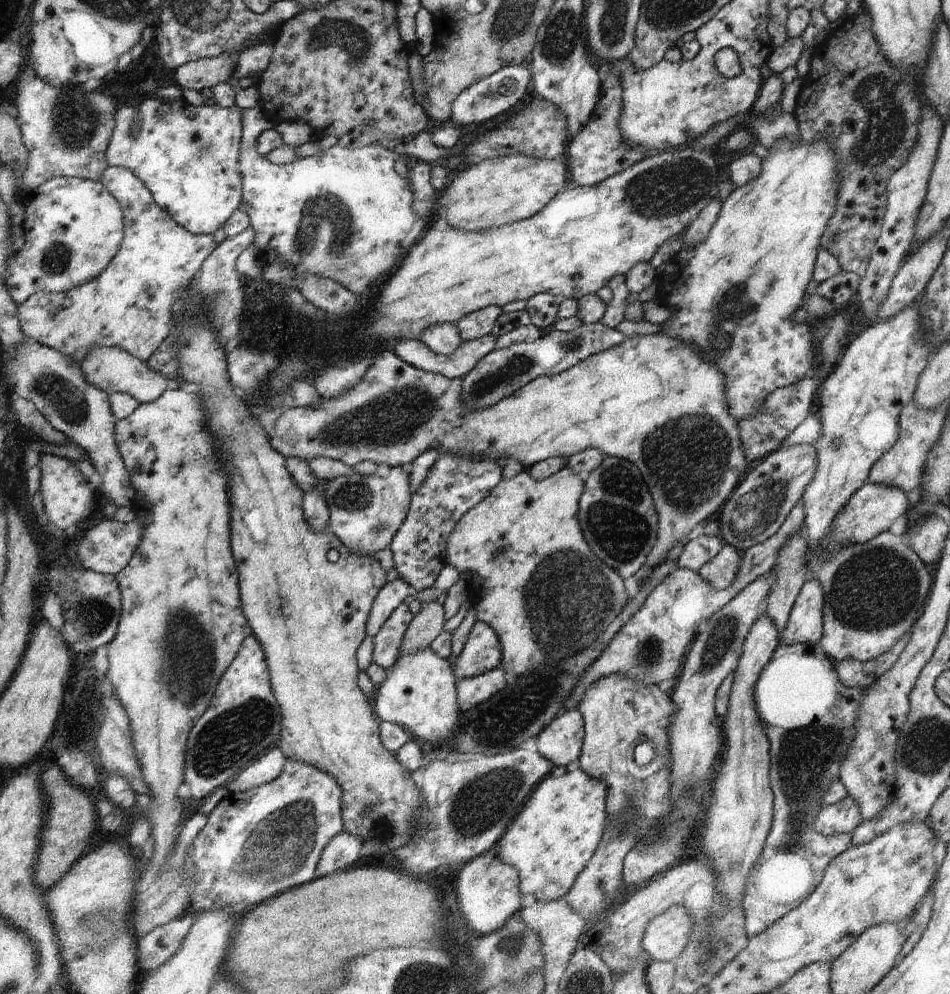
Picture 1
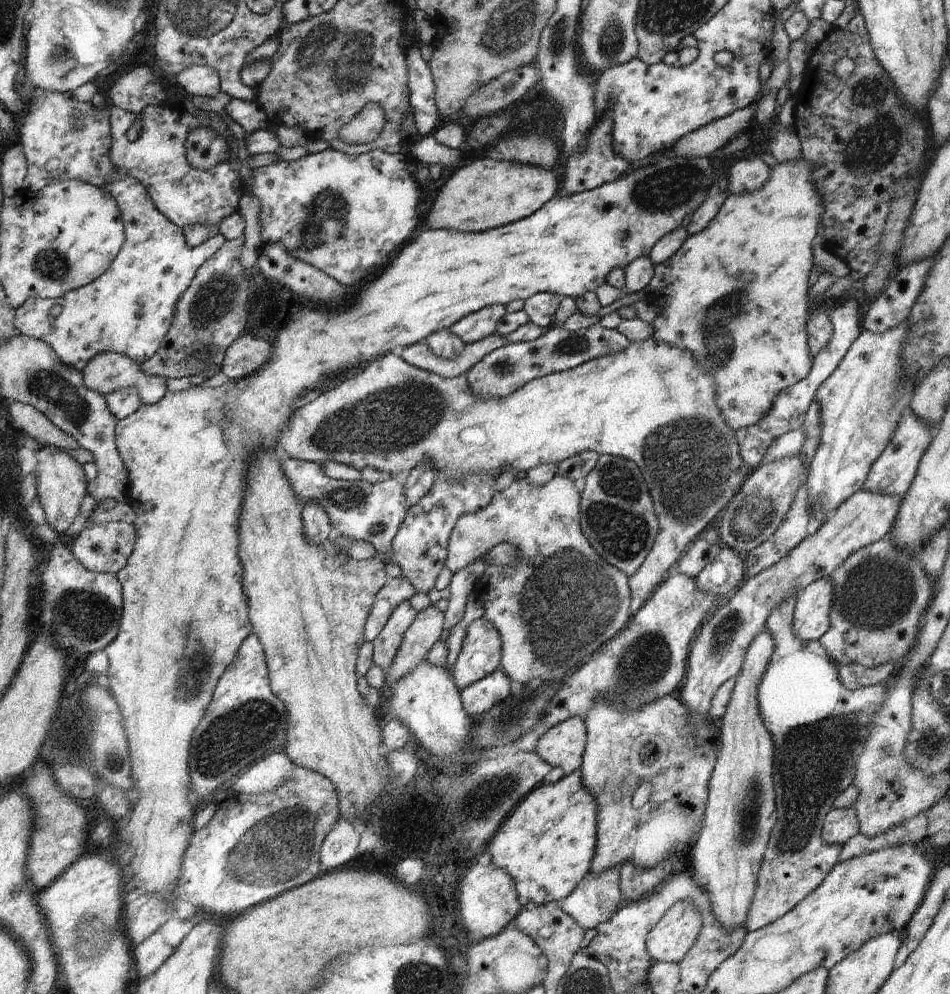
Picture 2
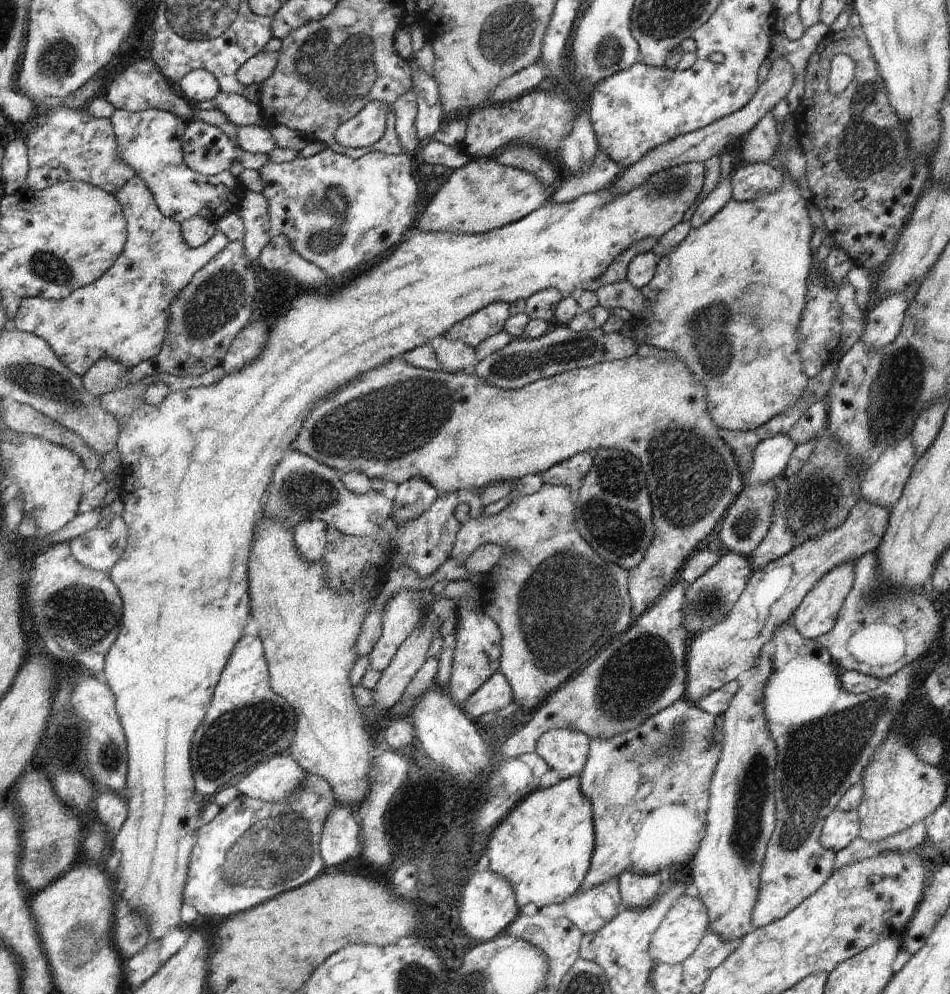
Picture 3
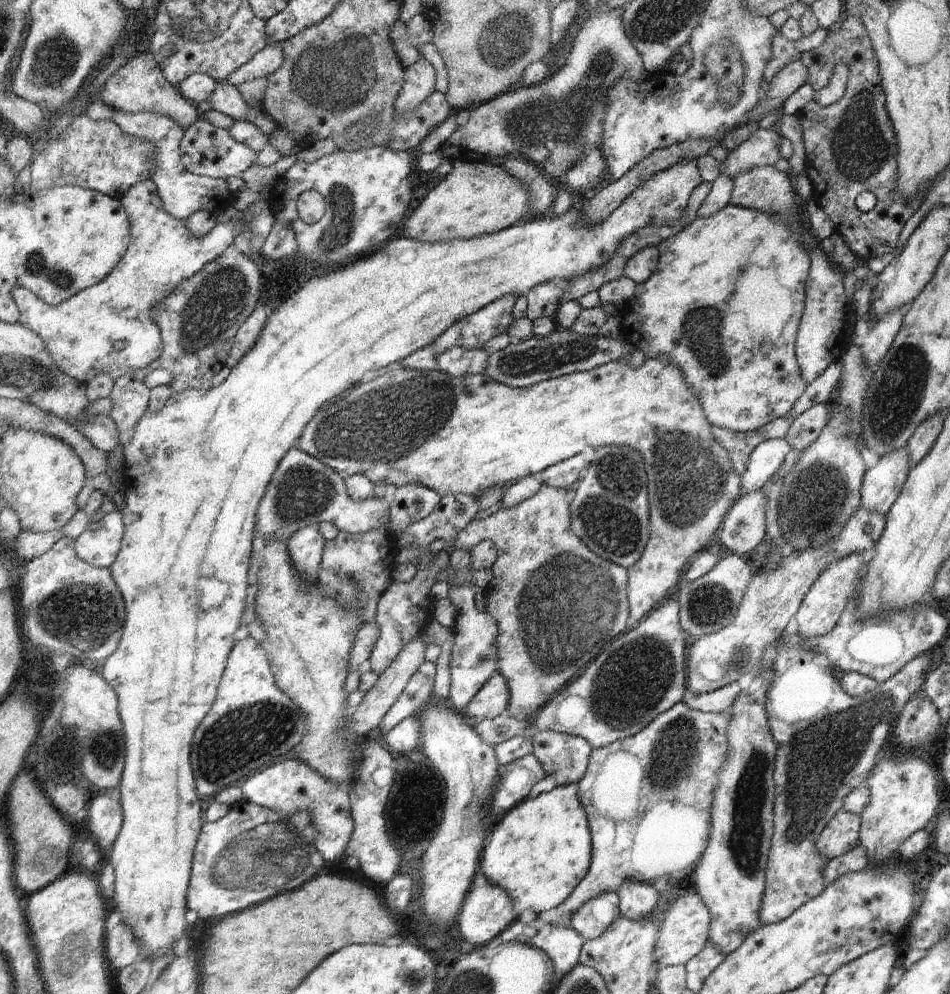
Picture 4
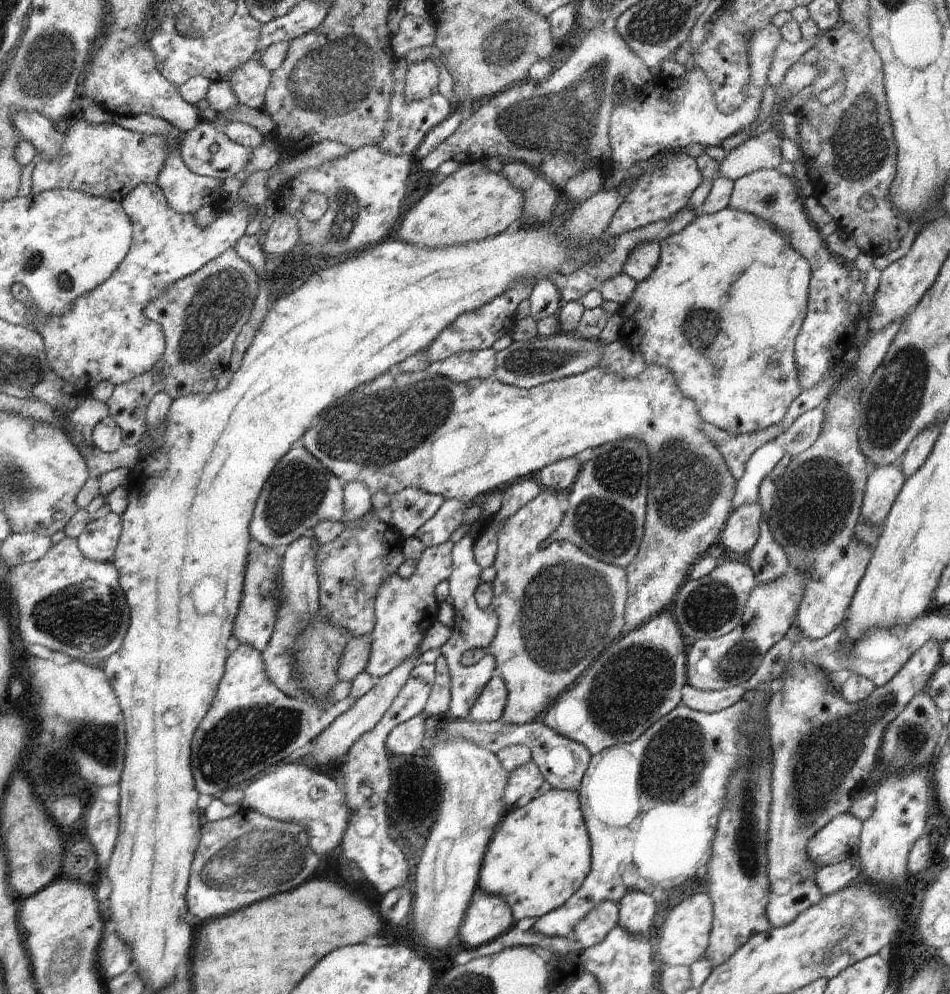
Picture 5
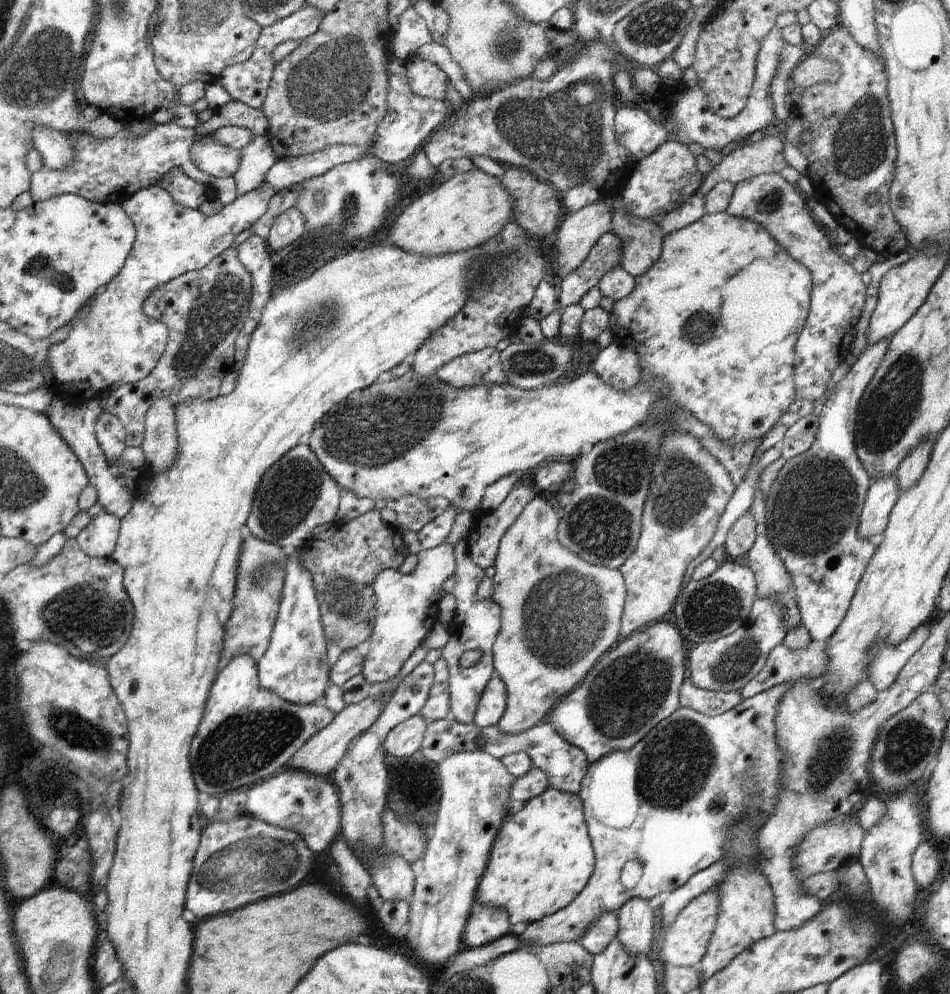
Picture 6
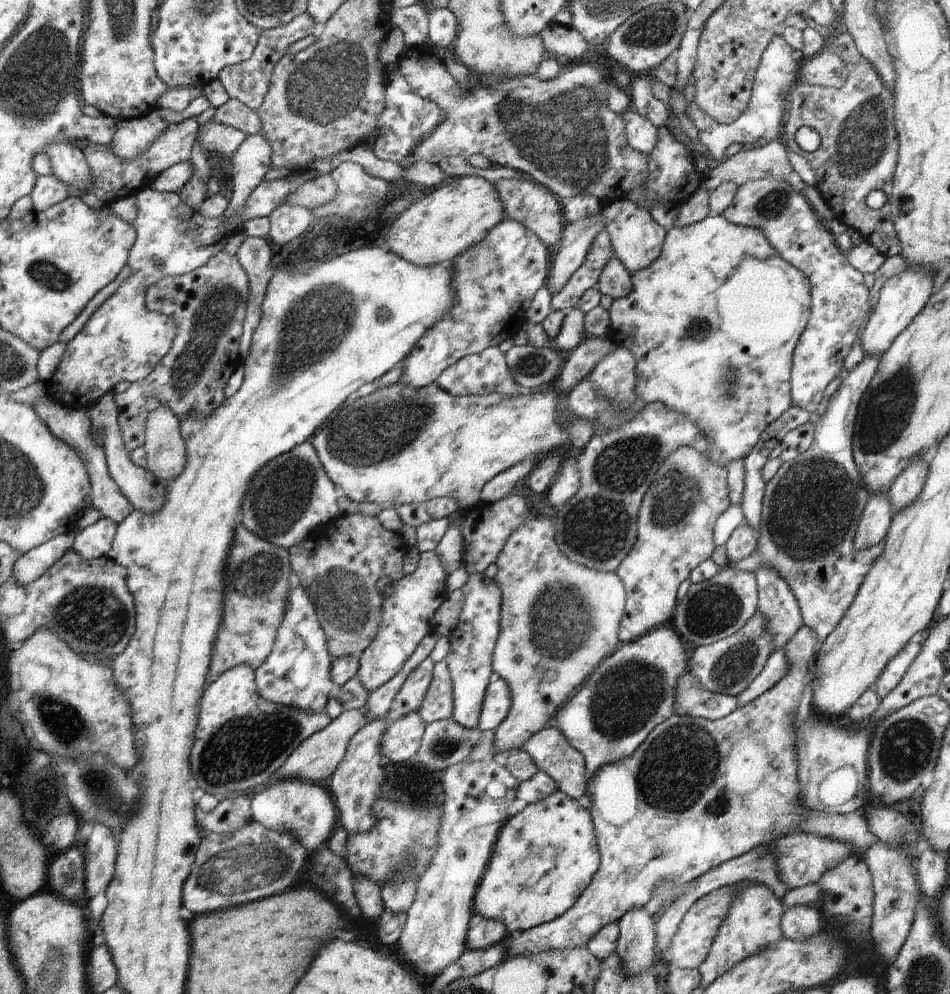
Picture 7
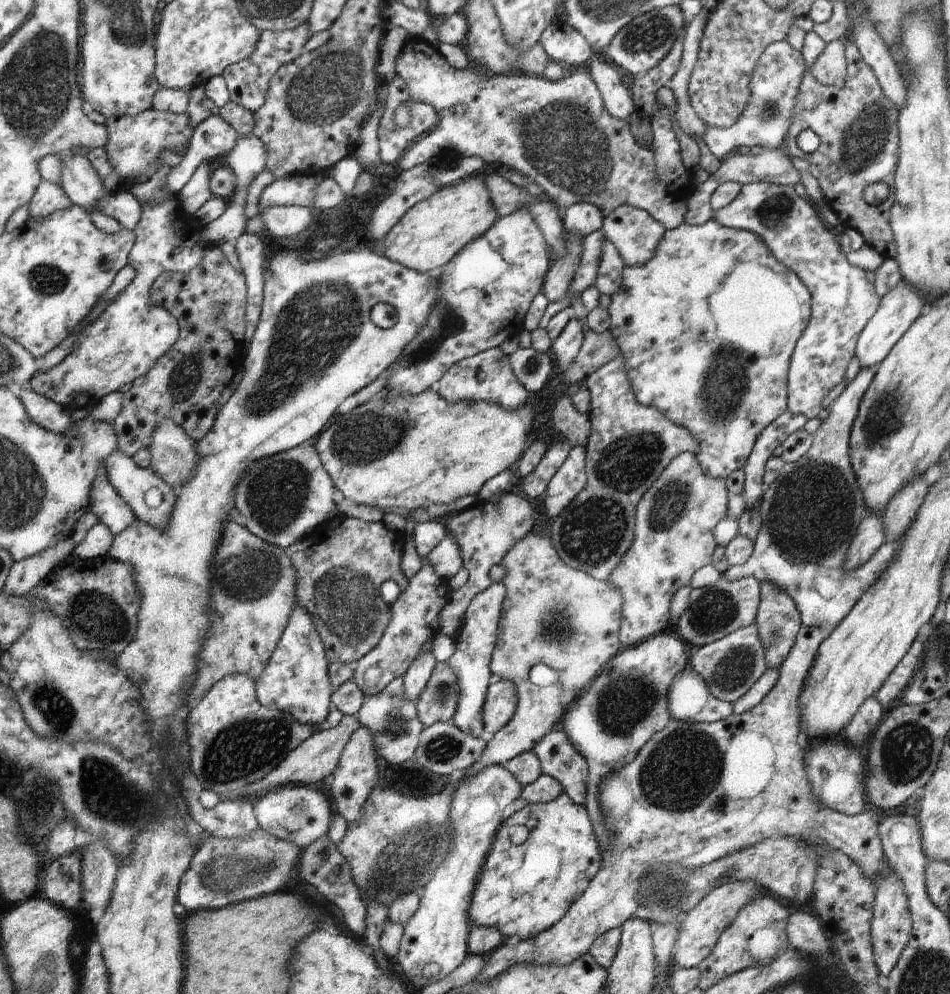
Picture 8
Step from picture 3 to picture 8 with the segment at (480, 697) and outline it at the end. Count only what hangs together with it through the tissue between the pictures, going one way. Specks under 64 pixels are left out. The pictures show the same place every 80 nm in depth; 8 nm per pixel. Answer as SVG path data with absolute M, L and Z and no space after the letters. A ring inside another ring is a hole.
M501 679L490 683L483 706L485 735L491 737L514 716L517 707L517 690L512 681Z

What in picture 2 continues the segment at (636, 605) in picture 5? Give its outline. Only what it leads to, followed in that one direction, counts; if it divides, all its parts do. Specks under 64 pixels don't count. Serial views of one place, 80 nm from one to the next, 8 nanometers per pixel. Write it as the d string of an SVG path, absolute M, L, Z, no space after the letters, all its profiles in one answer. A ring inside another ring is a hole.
M653 338L644 342L631 343L624 352L592 359L573 369L531 380L512 394L503 397L478 396L475 392L472 392L465 374L444 378L443 376L420 370L392 352L378 357L375 361L369 363L360 374L356 374L356 376L348 379L342 378L339 383L324 387L314 400L303 405L300 410L296 410L292 418L289 418L289 423L282 429L277 446L284 449L288 456L292 458L304 459L305 461L319 464L324 461L334 461L354 467L359 471L366 468L366 466L372 466L376 470L388 472L391 476L400 477L401 479L423 461L430 463L438 473L443 472L447 477L456 477L466 473L480 472L497 475L505 469L519 470L520 475L523 475L527 470L538 465L559 463L584 451L594 451L599 455L614 455L631 460L642 471L644 482L647 484L648 490L650 490L650 496L652 496L652 502L659 522L658 534L651 551L636 571L636 574L629 576L631 598L638 598L643 604L655 591L655 588L665 580L665 577L676 568L676 562L683 550L693 542L693 539L702 536L703 530L708 528L708 524L716 518L716 514L725 508L734 494L740 490L740 487L749 475L747 464L742 460L739 453L735 430L731 429L727 422L724 422L723 416L715 405L715 380L712 378L712 375L706 374L698 368L692 353L681 351L679 348L669 344L657 343Z

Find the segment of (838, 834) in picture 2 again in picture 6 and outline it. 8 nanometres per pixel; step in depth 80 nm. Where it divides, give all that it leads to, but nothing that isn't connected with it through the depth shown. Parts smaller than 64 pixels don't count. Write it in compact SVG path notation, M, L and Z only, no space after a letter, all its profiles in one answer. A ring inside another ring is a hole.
M855 817L848 823L832 822L816 827L807 832L804 840L799 842L791 865L802 881L812 875L836 871L847 865L850 860L859 858L863 838L866 835L867 832L858 824Z

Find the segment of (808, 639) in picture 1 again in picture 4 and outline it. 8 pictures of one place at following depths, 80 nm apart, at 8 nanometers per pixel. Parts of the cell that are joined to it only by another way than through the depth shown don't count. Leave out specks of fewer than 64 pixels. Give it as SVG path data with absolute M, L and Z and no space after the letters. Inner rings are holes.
M853 552L838 560L833 560L820 573L795 614L796 622L799 624L799 634L804 640L824 636L836 626L841 612L856 593L856 587L861 582L859 572L864 565L862 553Z

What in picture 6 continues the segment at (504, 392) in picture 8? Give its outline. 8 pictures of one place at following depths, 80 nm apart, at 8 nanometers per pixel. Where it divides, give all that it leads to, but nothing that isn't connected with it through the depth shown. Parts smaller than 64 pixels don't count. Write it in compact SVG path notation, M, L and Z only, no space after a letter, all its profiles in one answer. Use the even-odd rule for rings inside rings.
M488 347L452 359L435 372L435 377L455 389L478 387L482 384L508 384L496 347Z

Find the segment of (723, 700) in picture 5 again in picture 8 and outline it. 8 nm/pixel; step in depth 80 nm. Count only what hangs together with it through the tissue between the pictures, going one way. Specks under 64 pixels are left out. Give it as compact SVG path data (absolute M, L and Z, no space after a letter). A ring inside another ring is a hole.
M690 664L672 679L667 699L671 718L678 721L713 723L733 713L733 703L712 696Z

